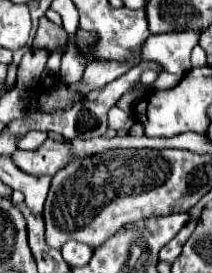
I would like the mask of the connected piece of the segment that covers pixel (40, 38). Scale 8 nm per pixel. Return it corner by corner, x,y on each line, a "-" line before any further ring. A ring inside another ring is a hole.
41,18
39,20
39,30
35,34
35,40
33,40
33,48
43,48
47,52
55,52
55,50
61,50
65,52
67,48
67,32
63,26
59,24
53,24
49,18

